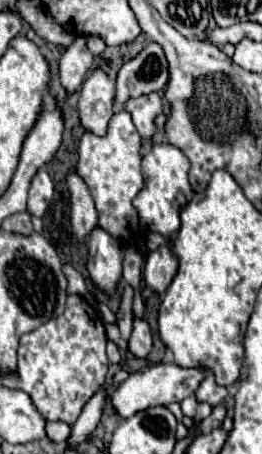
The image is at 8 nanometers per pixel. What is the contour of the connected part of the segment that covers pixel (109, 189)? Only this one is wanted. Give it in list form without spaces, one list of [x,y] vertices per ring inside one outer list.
[[[125,109],[113,113],[107,133],[103,137],[85,131],[85,135],[79,141],[77,171],[91,189],[95,209],[99,213],[99,227],[109,231],[113,237],[119,237],[121,241],[143,239],[139,227],[139,215],[133,209],[133,199],[143,189],[139,151],[141,151],[141,137],[131,121],[131,115]]]

